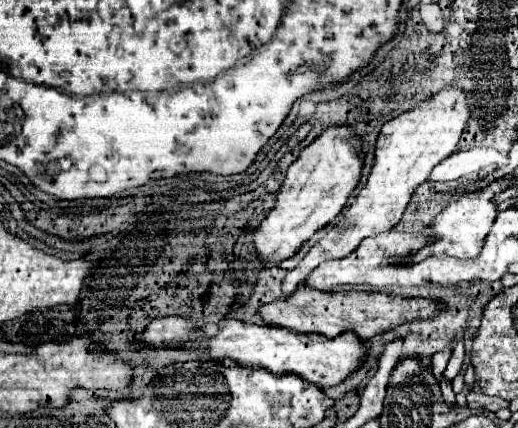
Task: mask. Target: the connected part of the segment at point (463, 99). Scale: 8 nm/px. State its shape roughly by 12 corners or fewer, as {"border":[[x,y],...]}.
{"border":[[445,85],[377,137],[375,165],[339,223],[285,275],[397,225],[415,187],[457,149],[471,111]]}

